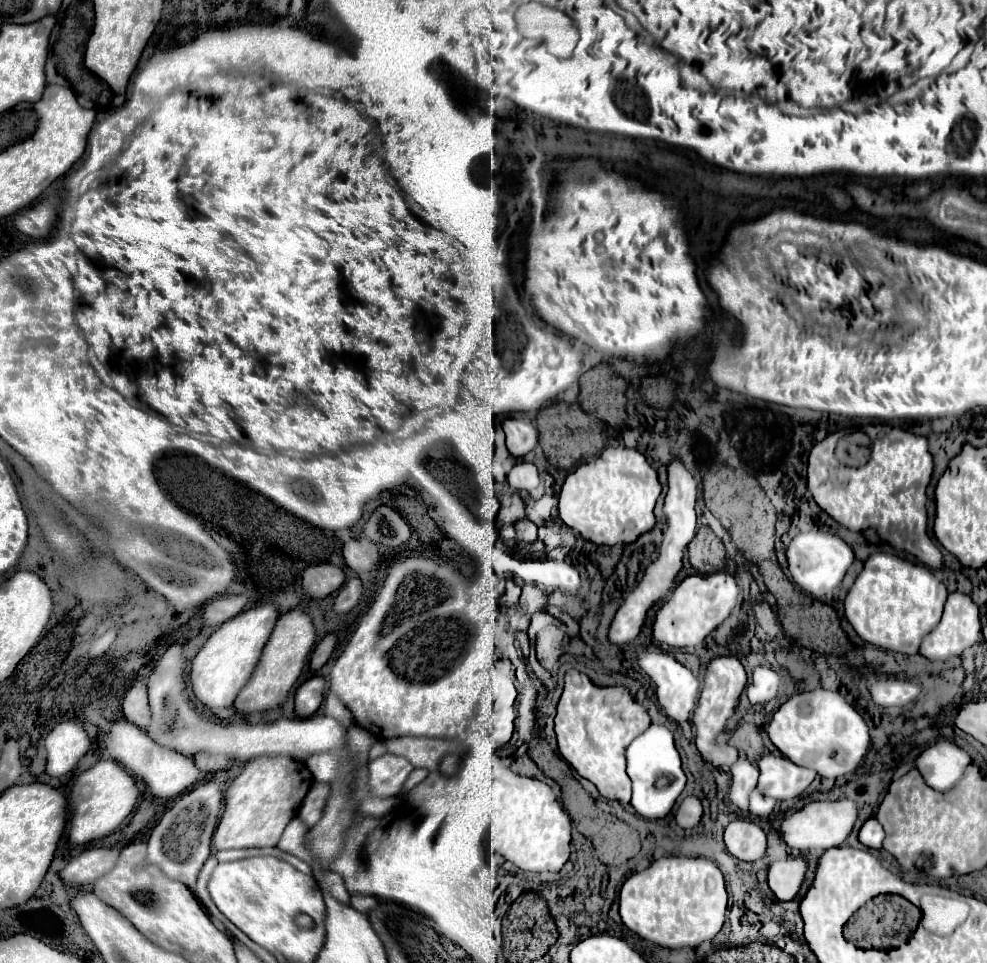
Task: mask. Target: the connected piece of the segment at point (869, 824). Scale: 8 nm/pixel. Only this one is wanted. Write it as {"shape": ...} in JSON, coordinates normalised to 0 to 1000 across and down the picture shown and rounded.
{"shape":[[[887,848],[878,850],[876,857],[874,857],[872,863],[870,863],[870,873],[872,873],[876,880],[882,880],[882,882],[893,882],[895,869],[897,869],[897,863],[895,863],[895,859],[891,857],[891,853],[889,853]]]}

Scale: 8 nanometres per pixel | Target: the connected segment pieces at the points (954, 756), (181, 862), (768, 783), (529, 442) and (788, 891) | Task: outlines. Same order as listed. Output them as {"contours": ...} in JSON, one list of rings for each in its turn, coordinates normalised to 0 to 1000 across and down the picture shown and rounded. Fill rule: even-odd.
{"contours":[[[[951,767],[945,776],[937,778],[931,786],[929,786],[929,799],[933,801],[933,805],[937,807],[937,813],[949,821],[959,821],[964,819],[974,807],[978,796],[982,794],[982,786],[972,778],[972,776],[959,768]]],[[[210,811],[196,821],[183,826],[173,840],[157,857],[151,871],[151,894],[161,898],[173,913],[198,923],[200,909],[214,886],[214,869],[224,842],[224,817],[218,811]]],[[[783,782],[769,788],[769,801],[769,821],[779,828],[783,826],[789,832],[810,828],[828,805],[824,799],[810,796],[799,788]]],[[[514,435],[510,439],[514,452],[514,466],[522,477],[530,477],[544,462],[544,445],[532,435]]],[[[812,890],[785,894],[779,898],[779,921],[789,936],[803,936],[816,915],[818,894]]]]}

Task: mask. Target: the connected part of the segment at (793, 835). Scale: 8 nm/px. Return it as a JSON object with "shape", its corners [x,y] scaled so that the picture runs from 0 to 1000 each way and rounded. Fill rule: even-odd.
{"shape":[[[852,830],[846,834],[836,834],[836,832],[820,834],[812,842],[807,842],[791,853],[791,869],[799,880],[810,882],[810,884],[820,884],[820,882],[828,882],[828,880],[842,882],[842,880],[852,877],[858,871],[858,867],[862,865],[864,857],[866,857],[866,850],[868,850],[868,838],[860,830]]]}

